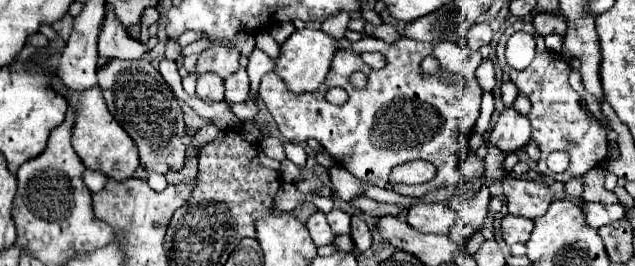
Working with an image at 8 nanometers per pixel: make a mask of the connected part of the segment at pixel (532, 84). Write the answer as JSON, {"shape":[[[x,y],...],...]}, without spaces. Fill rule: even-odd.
{"shape":[[[515,22],[509,28],[505,28],[505,32],[499,38],[497,44],[497,62],[501,66],[503,72],[507,72],[511,76],[511,82],[519,88],[521,94],[525,94],[531,100],[531,112],[529,112],[529,120],[531,120],[531,140],[539,144],[541,150],[541,160],[539,160],[539,172],[545,176],[551,176],[555,180],[567,182],[573,176],[581,176],[591,168],[603,166],[603,162],[607,160],[607,130],[601,126],[601,122],[597,122],[593,118],[593,114],[589,110],[585,110],[585,106],[581,104],[581,96],[569,86],[569,74],[571,74],[571,66],[565,58],[555,56],[555,52],[547,50],[543,44],[543,36],[537,34],[535,26],[531,22]],[[515,32],[527,32],[535,38],[537,42],[537,52],[535,52],[535,60],[525,68],[525,70],[515,70],[507,64],[505,60],[505,44],[509,40],[511,34]],[[553,150],[565,150],[571,156],[571,166],[569,170],[565,170],[563,174],[553,174],[547,166],[545,160],[549,156],[549,152]]]}

